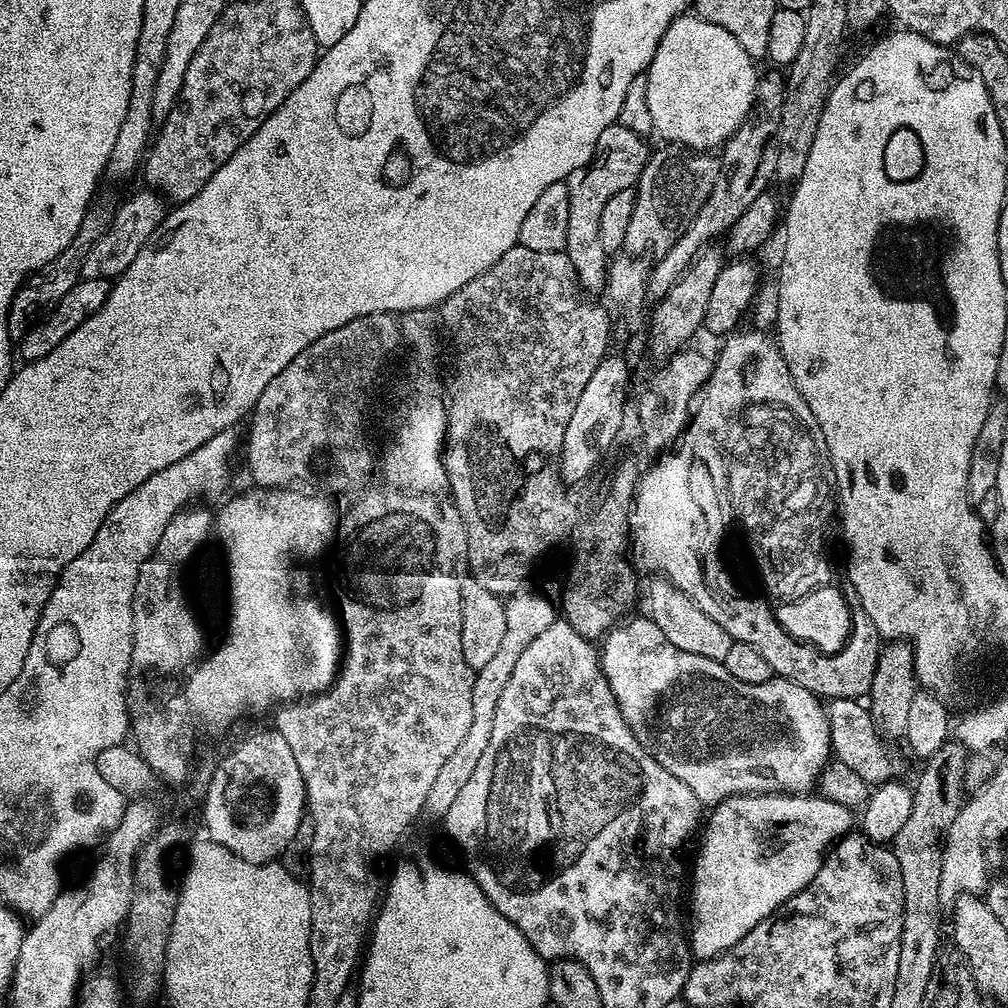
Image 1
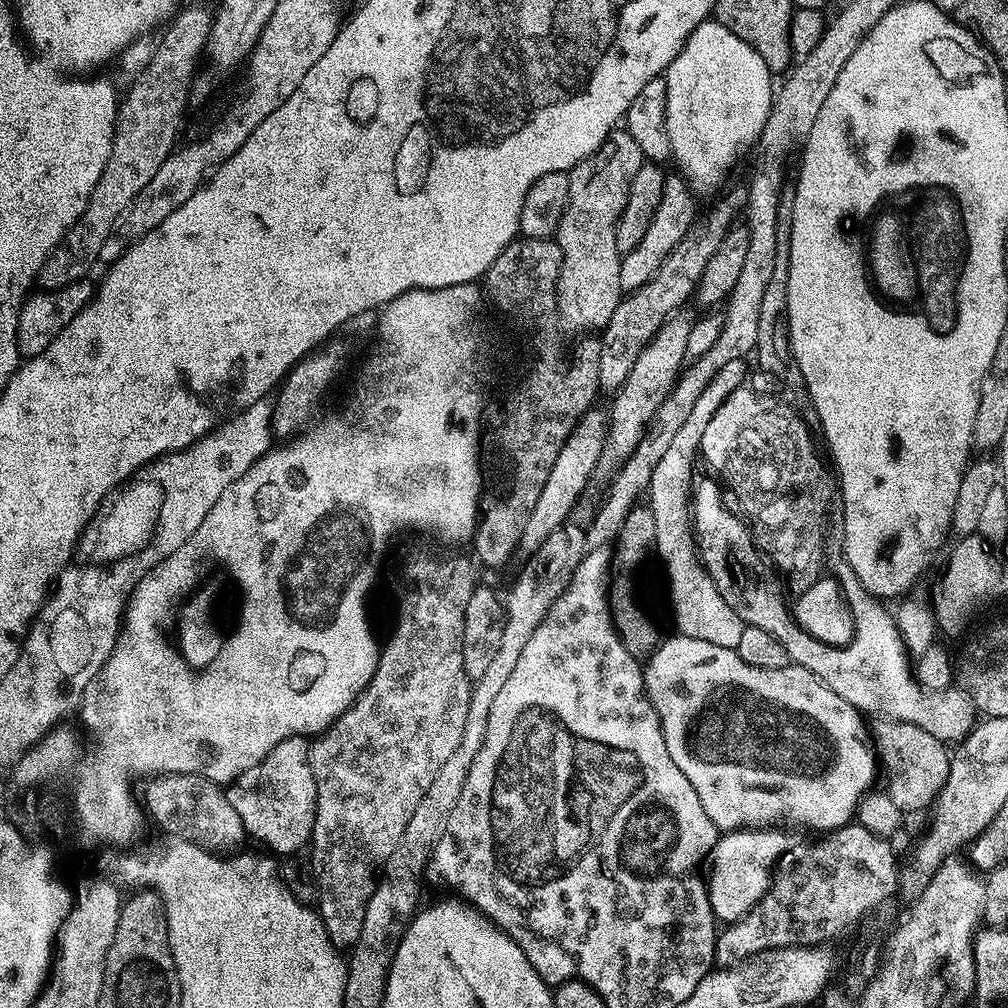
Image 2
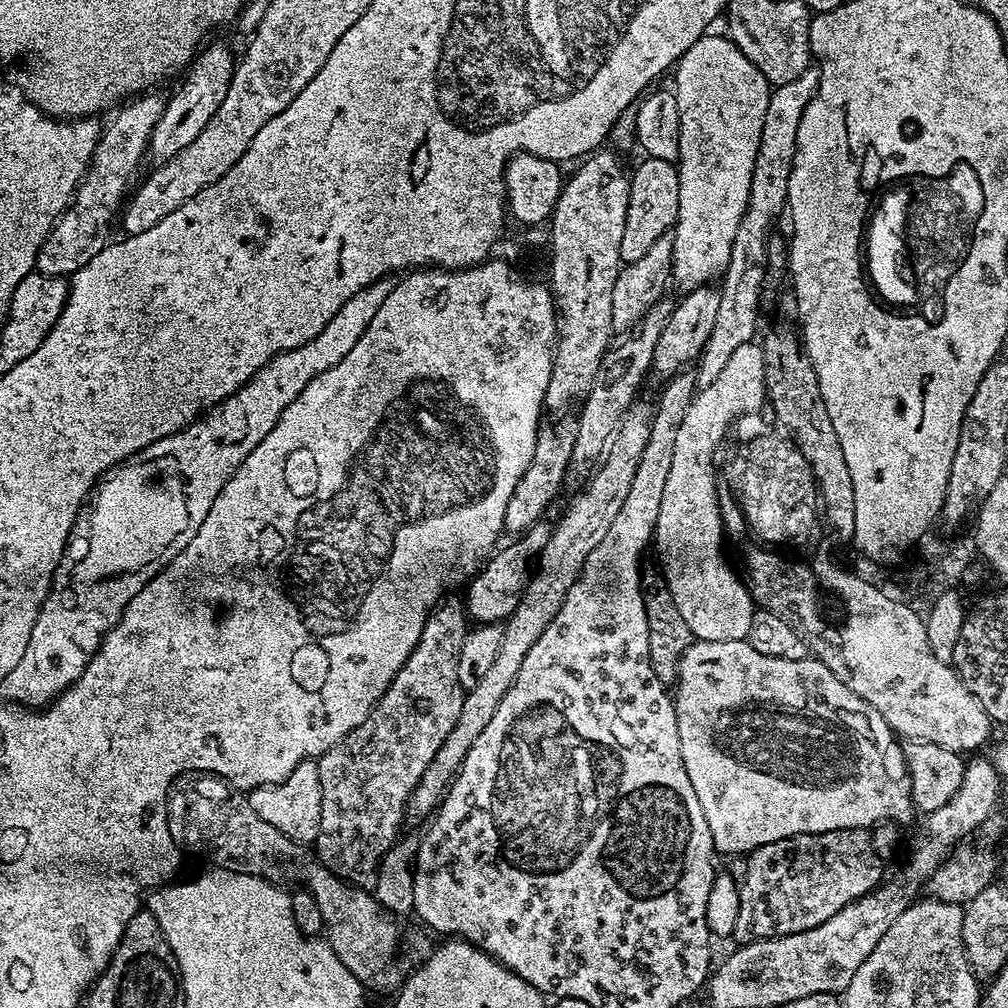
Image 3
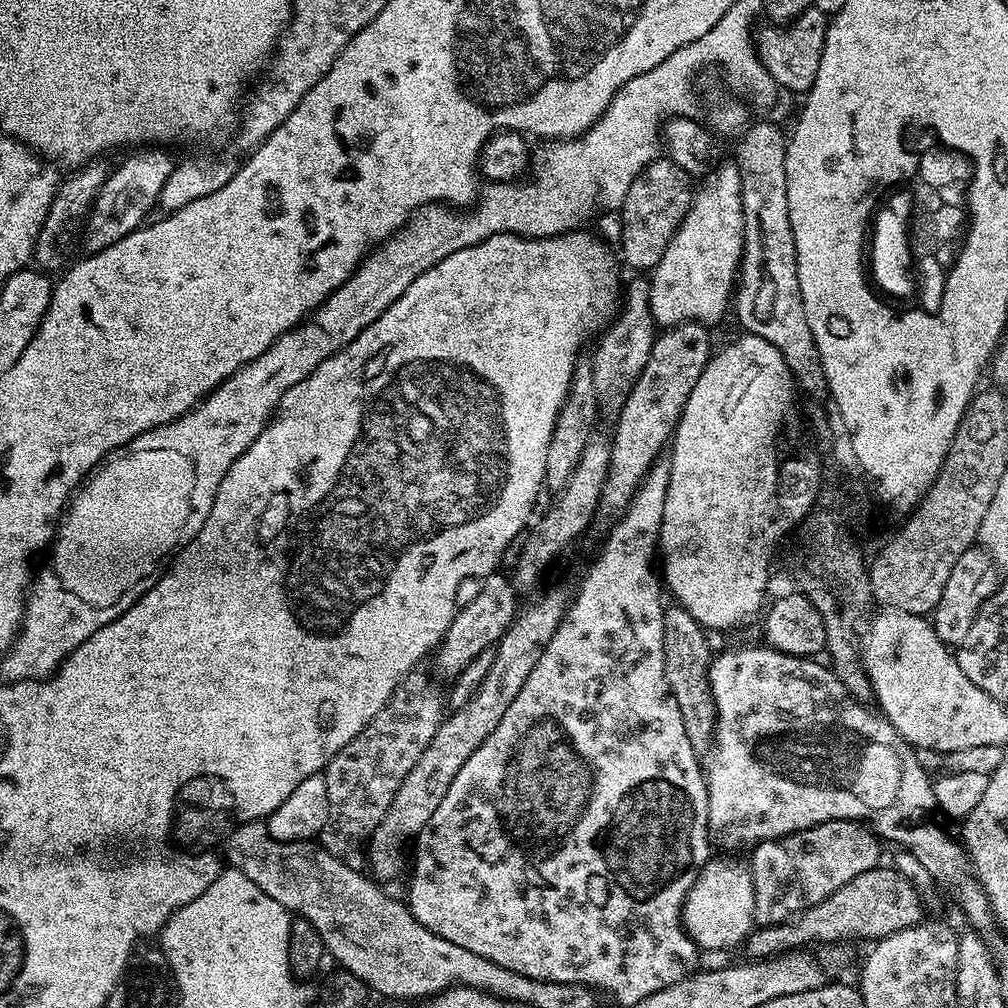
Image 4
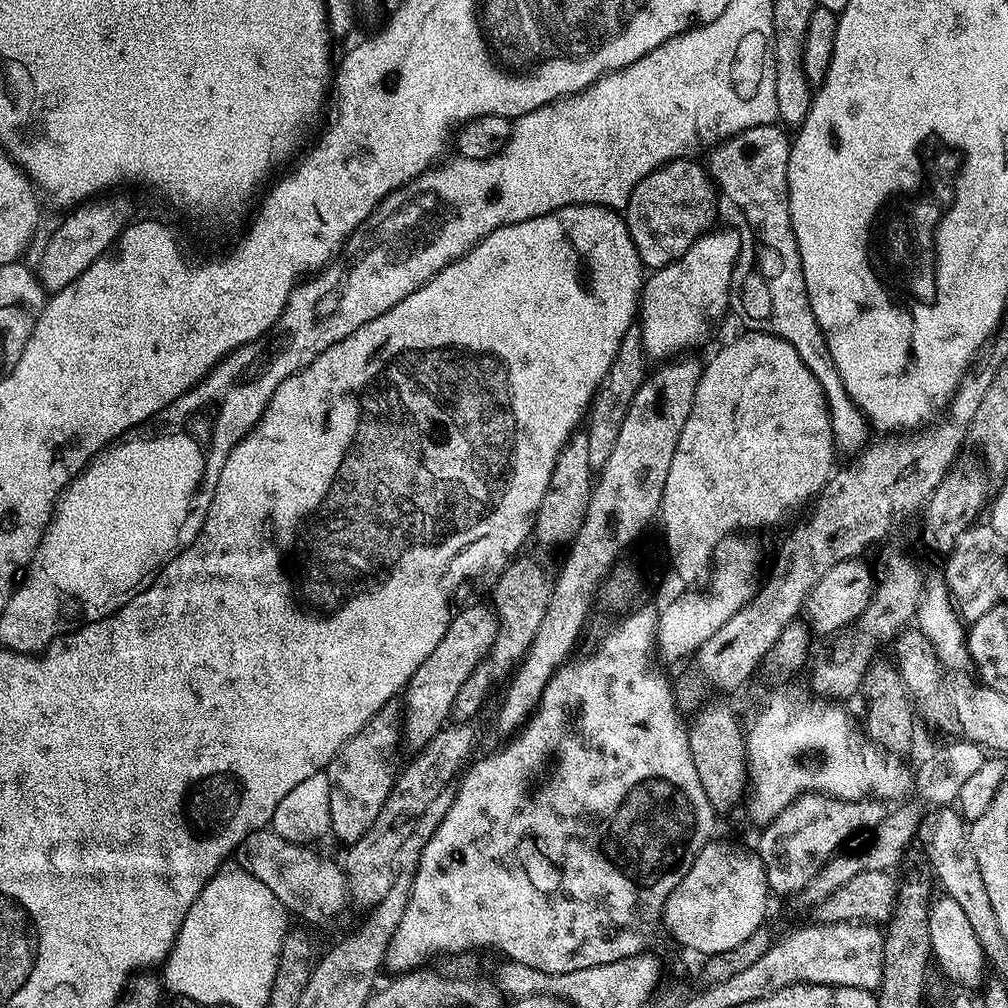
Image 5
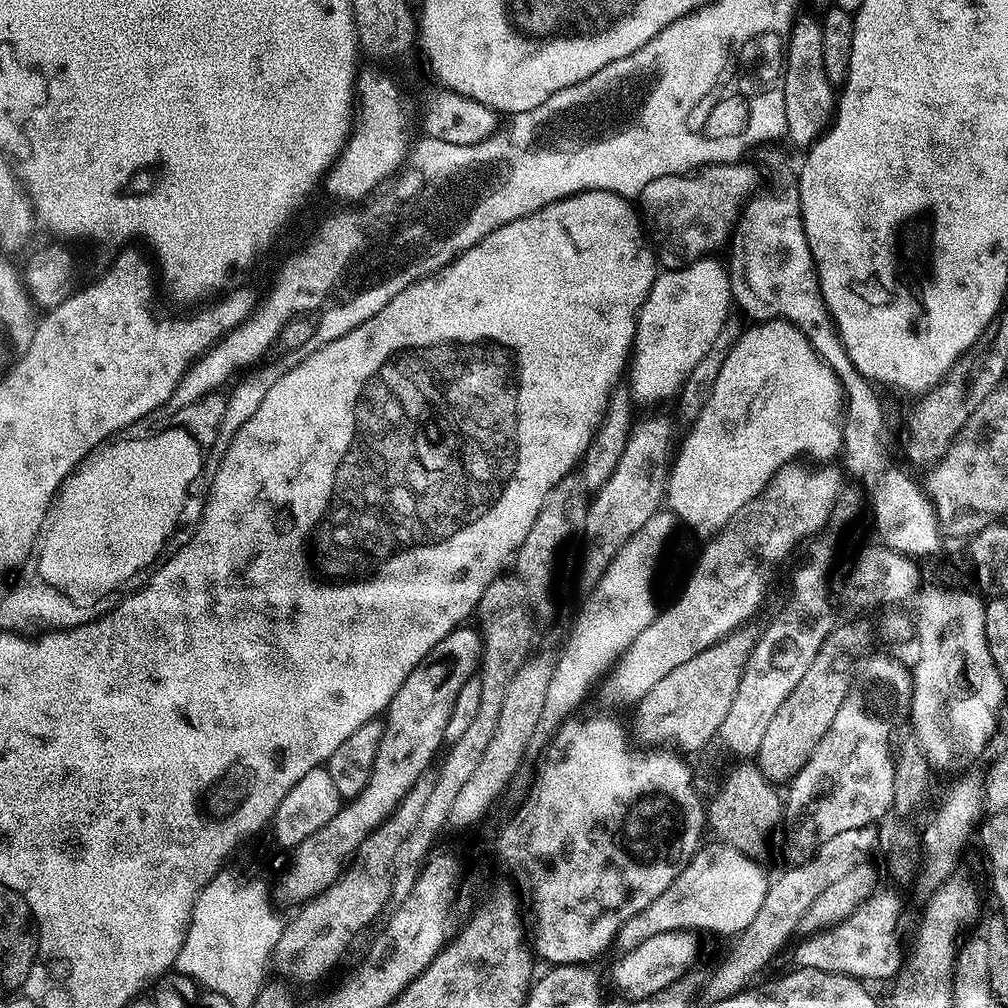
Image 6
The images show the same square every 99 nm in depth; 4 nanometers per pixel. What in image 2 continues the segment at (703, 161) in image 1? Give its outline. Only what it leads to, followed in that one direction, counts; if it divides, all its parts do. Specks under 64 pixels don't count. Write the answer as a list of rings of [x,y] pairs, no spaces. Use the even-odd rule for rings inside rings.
[[[665,175],[662,196],[646,226],[646,232],[642,234],[642,238],[632,250],[623,253],[620,257],[618,282],[621,289],[635,290],[646,286],[646,282],[650,282],[650,278],[654,278],[654,274],[658,270],[658,266],[662,266],[666,254],[670,254],[670,250],[674,250],[674,246],[678,246],[678,242],[682,242],[685,234],[693,228],[694,221],[697,219],[695,199],[697,200],[697,197],[683,176]]]

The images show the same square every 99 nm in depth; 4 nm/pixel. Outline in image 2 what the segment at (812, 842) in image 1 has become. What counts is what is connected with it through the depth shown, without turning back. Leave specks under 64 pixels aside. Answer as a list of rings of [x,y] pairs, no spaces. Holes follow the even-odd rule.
[[[780,826],[741,828],[725,831],[717,839],[710,853],[712,873],[706,876],[708,905],[712,907],[713,917],[717,921],[740,920],[766,894],[770,870],[777,867],[780,857],[794,844],[794,840],[784,832],[787,831]]]

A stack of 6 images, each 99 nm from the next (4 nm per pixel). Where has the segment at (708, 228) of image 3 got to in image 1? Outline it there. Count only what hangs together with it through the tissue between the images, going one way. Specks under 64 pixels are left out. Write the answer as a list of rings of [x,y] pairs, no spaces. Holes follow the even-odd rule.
[[[694,14],[677,16],[662,34],[658,50],[648,63],[646,102],[650,102],[650,118],[655,135],[672,146],[691,148],[697,152],[719,149],[752,115],[758,83],[757,65],[752,56],[738,46],[738,38],[714,22],[700,20]]]

